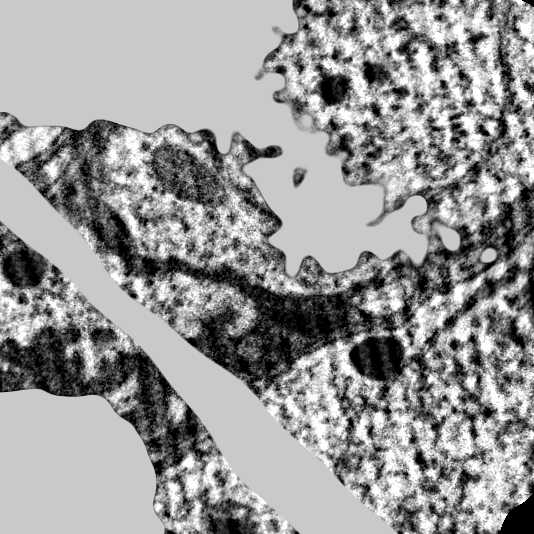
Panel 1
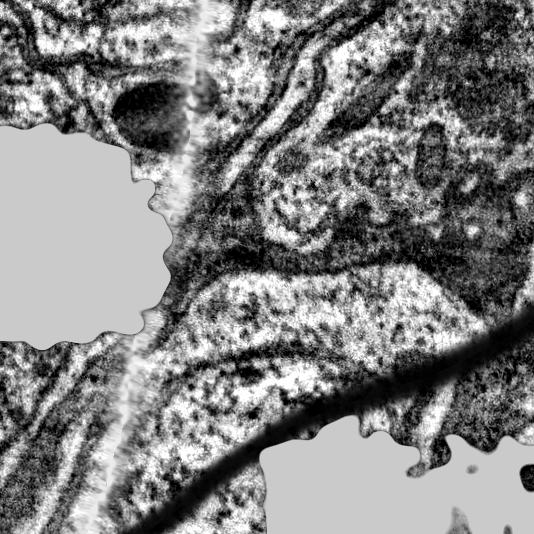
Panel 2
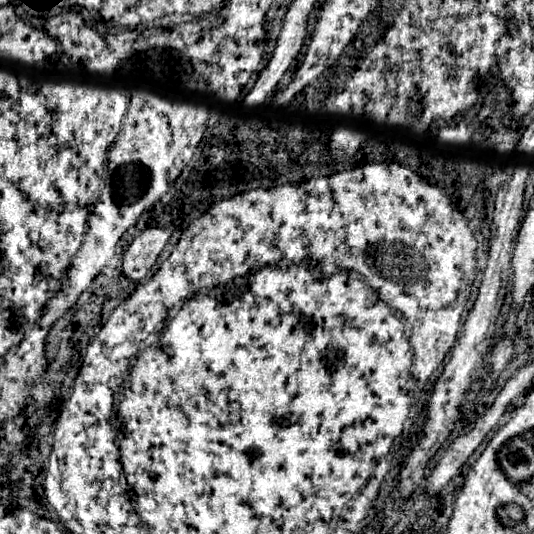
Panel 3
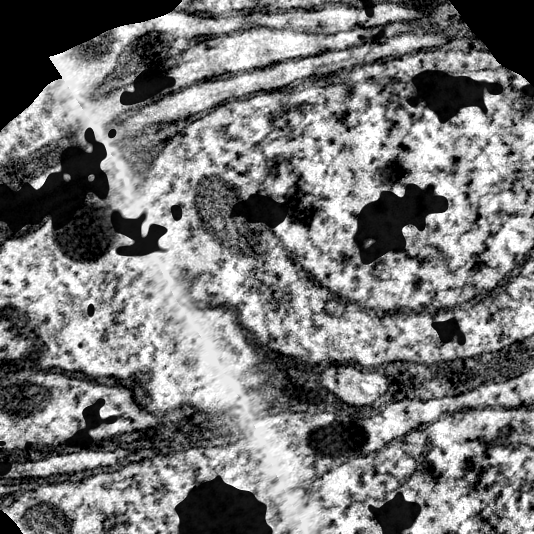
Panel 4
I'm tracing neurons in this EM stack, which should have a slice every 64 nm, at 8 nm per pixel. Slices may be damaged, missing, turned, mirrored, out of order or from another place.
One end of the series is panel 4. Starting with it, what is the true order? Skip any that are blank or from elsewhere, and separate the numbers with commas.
4, 1, 3, 2

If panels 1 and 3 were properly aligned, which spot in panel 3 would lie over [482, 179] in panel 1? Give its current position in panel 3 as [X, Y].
[118, 382]

